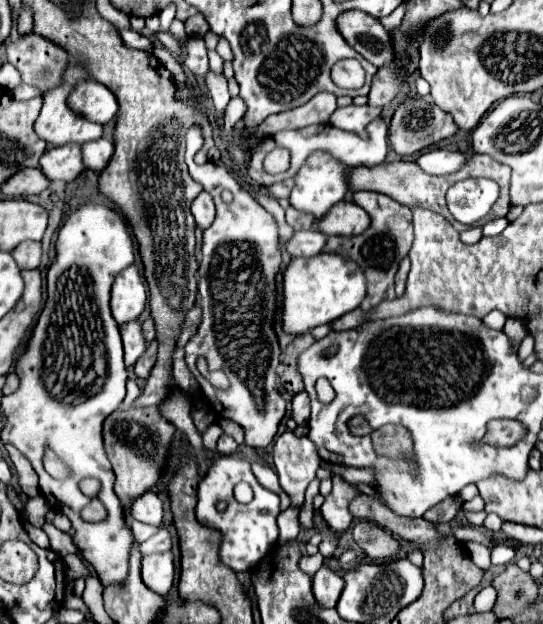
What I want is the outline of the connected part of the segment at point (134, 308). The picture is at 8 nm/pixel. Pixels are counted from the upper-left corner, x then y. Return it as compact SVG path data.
M128 266L122 270L112 284L112 316L118 324L138 318L146 308L146 288L140 278L138 266Z

